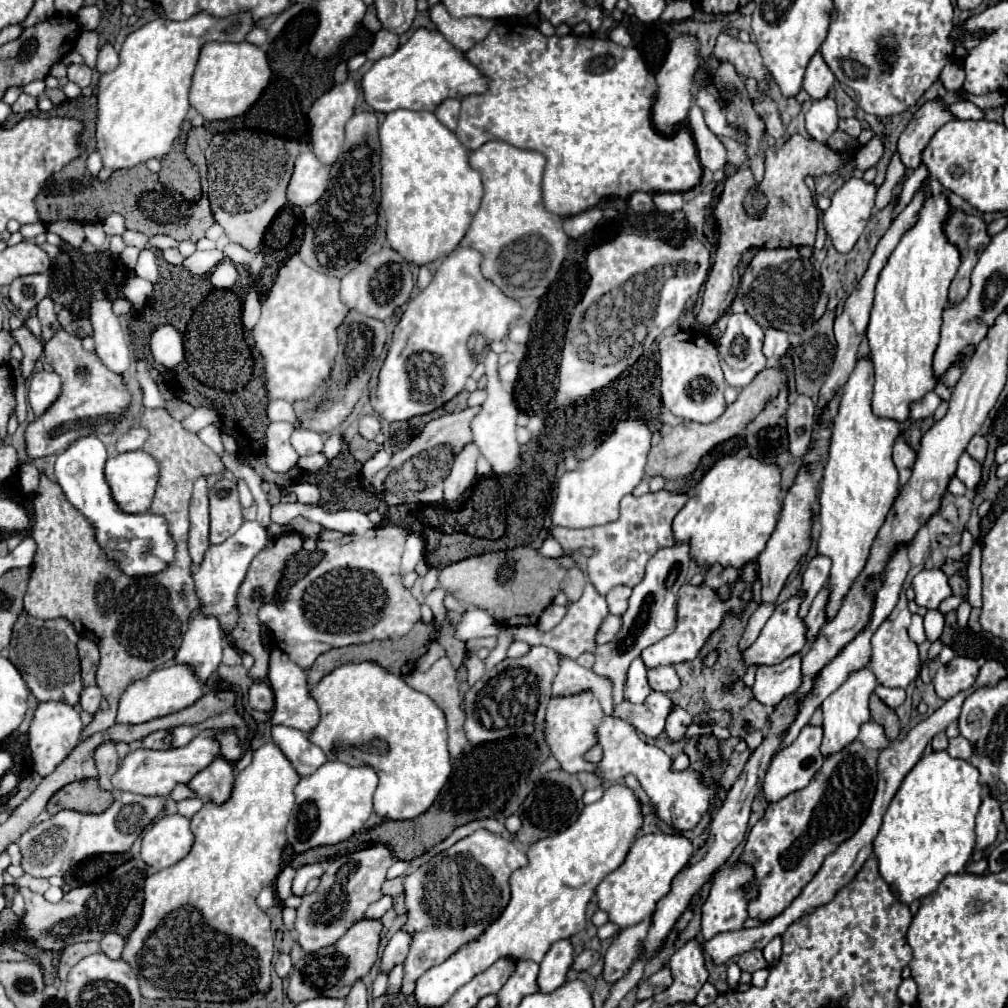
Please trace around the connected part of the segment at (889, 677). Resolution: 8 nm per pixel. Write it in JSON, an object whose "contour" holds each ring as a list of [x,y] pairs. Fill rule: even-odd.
{"contour":[[[884,621],[872,635],[870,671],[880,685],[906,689],[920,671],[918,645],[906,631],[894,631],[892,621]]]}

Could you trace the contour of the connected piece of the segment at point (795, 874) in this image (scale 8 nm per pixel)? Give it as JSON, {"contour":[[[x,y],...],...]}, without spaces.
{"contour":[[[868,721],[866,725],[862,725],[856,741],[840,753],[830,755],[804,789],[792,793],[790,797],[784,797],[778,803],[768,805],[762,819],[750,829],[744,843],[744,851],[740,855],[740,863],[752,867],[754,871],[754,879],[748,885],[758,889],[758,895],[748,899],[748,917],[768,921],[770,917],[782,913],[782,909],[786,909],[786,905],[790,905],[790,901],[794,901],[794,897],[798,897],[798,893],[814,879],[826,855],[830,855],[832,849],[836,849],[842,841],[850,839],[856,833],[856,829],[862,825],[870,811],[876,793],[874,783],[878,781],[878,755],[888,747],[888,743],[890,741],[886,739],[884,729],[878,723]]]}

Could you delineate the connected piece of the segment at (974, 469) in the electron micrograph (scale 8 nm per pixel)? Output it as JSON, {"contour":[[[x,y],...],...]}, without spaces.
{"contour":[[[964,451],[962,457],[958,459],[956,477],[968,487],[968,493],[972,493],[976,489],[976,485],[980,483],[980,473],[982,473],[982,465]]]}

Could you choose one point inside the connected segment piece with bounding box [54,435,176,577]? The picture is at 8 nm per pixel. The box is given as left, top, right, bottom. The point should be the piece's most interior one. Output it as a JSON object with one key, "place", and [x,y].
{"place":[142,544]}

